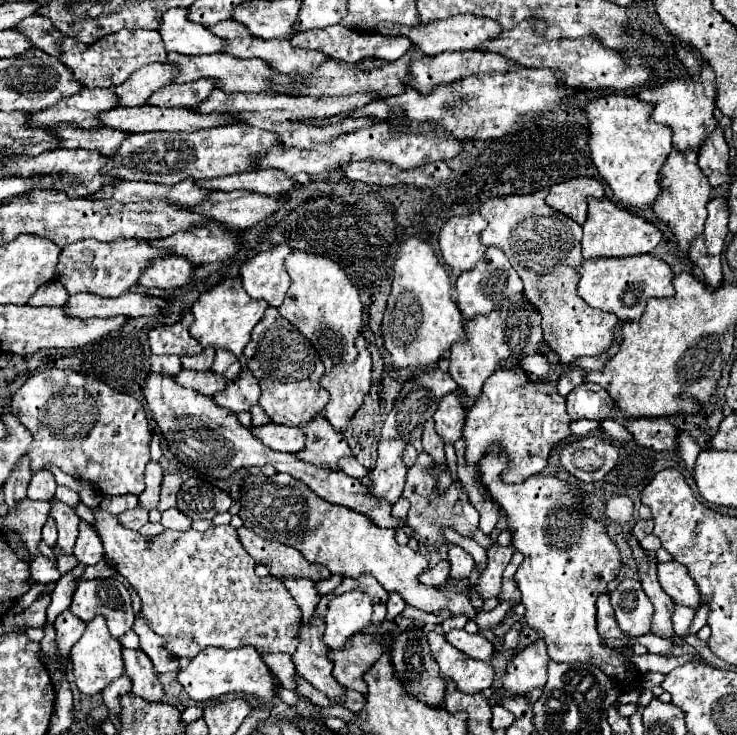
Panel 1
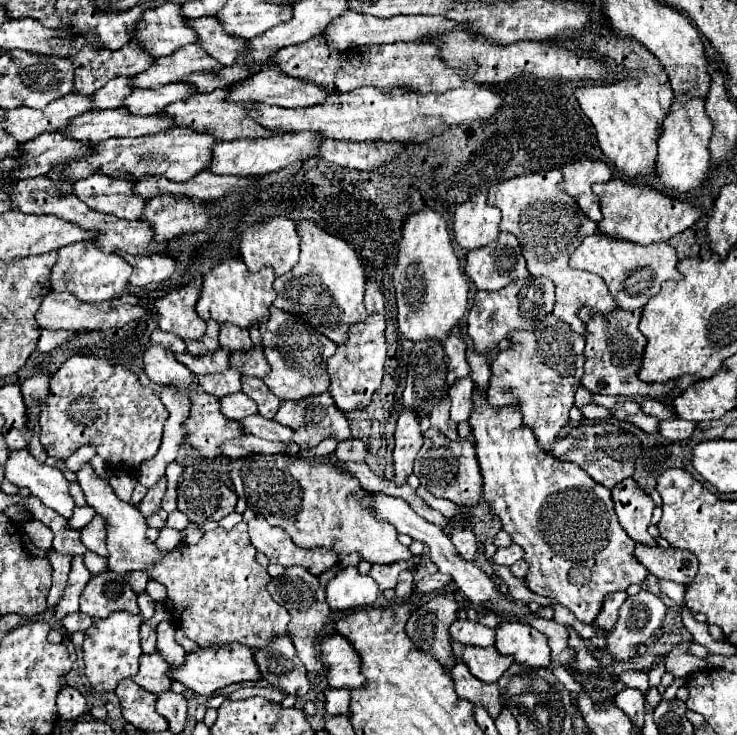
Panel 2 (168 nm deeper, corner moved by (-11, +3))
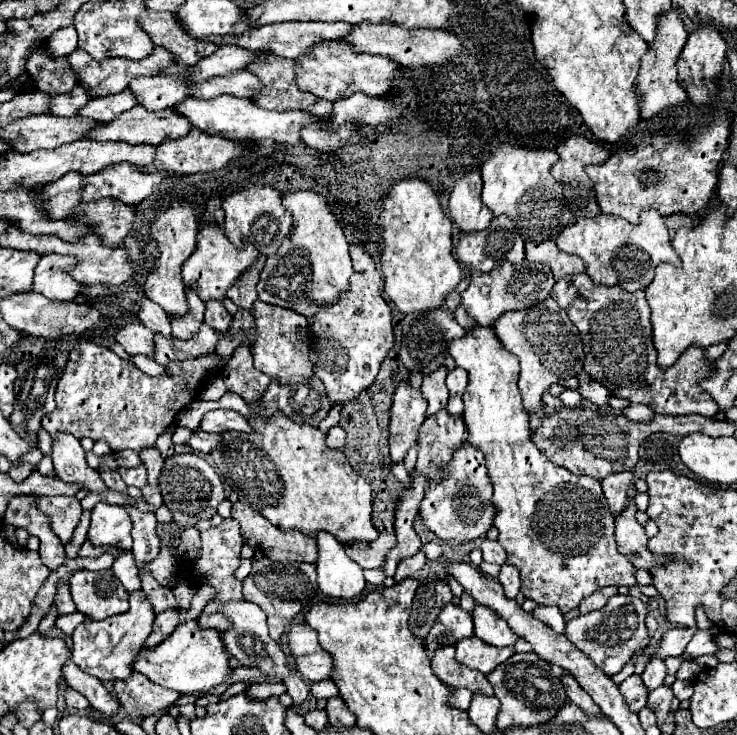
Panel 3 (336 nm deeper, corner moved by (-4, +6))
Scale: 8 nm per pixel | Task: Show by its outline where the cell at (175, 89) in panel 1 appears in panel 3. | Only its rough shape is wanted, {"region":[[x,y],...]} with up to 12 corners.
{"region":[[120,94],[90,100],[80,116],[108,122],[136,106],[134,94]]}

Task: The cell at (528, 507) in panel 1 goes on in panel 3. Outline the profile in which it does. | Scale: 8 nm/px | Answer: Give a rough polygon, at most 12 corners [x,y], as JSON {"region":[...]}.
{"region":[[480,324],[470,376],[494,526],[522,594],[568,612],[632,588],[600,482],[530,440],[516,356]]}

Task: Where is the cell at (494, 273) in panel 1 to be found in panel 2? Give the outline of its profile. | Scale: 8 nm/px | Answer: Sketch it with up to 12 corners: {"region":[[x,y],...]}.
{"region":[[511,233],[471,251],[465,273],[479,291],[529,277]]}

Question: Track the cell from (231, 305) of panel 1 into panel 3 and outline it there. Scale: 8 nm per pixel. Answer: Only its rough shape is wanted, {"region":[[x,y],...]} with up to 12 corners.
{"region":[[206,222],[182,278],[206,302],[258,258]]}

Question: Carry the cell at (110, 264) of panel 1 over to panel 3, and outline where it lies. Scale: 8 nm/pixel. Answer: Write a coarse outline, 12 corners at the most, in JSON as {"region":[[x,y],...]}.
{"region":[[40,256],[32,292],[50,300],[78,296],[66,272],[74,256]]}

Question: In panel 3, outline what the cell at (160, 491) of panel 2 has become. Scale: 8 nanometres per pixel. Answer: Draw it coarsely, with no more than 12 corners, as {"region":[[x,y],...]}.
{"region":[[156,446],[138,452],[146,470],[148,484],[156,486],[164,464]]}

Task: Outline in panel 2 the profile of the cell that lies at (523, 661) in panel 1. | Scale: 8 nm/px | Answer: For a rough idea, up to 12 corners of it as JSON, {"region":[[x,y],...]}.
{"region":[[501,623],[495,647],[525,667],[549,667],[547,637],[525,623]]}

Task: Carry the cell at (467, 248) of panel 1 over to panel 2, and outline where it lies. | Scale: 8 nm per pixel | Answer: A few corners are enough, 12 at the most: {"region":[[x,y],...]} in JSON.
{"region":[[473,195],[453,215],[455,241],[473,251],[495,243],[501,211]]}

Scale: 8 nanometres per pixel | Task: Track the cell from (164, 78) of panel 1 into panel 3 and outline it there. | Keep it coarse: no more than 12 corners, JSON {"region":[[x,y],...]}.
{"region":[[84,86],[52,96],[52,114],[76,116],[90,100]]}

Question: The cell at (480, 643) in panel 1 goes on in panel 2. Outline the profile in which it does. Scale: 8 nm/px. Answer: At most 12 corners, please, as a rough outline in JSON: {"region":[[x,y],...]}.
{"region":[[457,619],[451,639],[463,645],[493,647],[495,631]]}

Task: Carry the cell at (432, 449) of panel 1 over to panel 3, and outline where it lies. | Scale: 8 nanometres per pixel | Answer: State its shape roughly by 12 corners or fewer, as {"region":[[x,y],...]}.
{"region":[[448,368],[424,376],[422,392],[428,400],[426,416],[448,402],[444,384]]}

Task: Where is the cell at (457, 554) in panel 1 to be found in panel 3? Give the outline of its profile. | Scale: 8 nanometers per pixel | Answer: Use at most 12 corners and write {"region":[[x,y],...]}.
{"region":[[464,442],[418,514],[456,546],[484,536],[496,508],[484,454]]}

